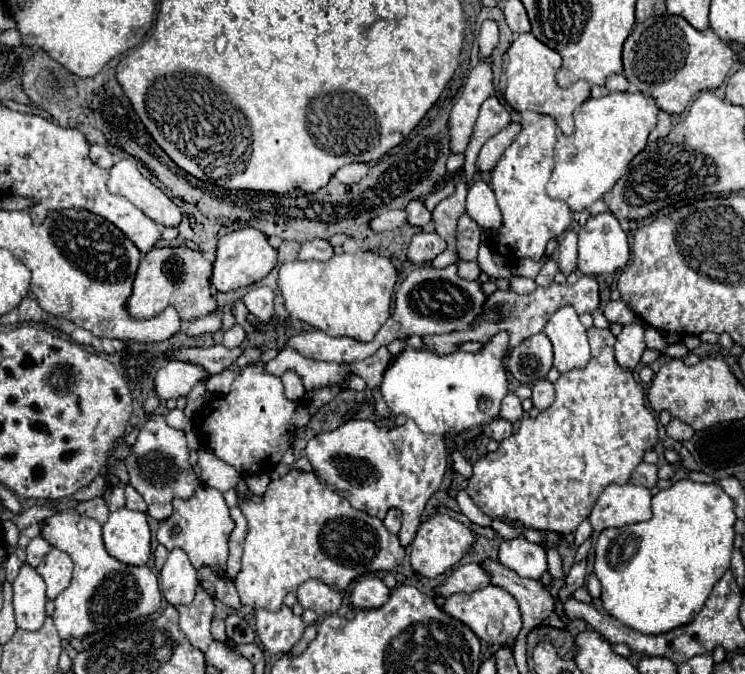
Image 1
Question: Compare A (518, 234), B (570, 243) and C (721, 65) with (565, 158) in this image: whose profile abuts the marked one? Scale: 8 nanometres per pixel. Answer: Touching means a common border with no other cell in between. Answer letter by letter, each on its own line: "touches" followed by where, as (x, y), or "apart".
A: touches (550, 178)
B: apart
C: touches (647, 95)

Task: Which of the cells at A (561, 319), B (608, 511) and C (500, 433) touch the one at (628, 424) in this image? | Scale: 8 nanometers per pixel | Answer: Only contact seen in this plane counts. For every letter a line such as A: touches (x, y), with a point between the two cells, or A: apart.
A: touches (588, 360)
B: touches (601, 491)
C: touches (508, 436)

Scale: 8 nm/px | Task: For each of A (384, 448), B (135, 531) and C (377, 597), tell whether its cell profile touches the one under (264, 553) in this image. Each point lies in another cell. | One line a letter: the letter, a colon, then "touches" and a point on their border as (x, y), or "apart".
A: touches (345, 497)
B: apart
C: touches (363, 576)

